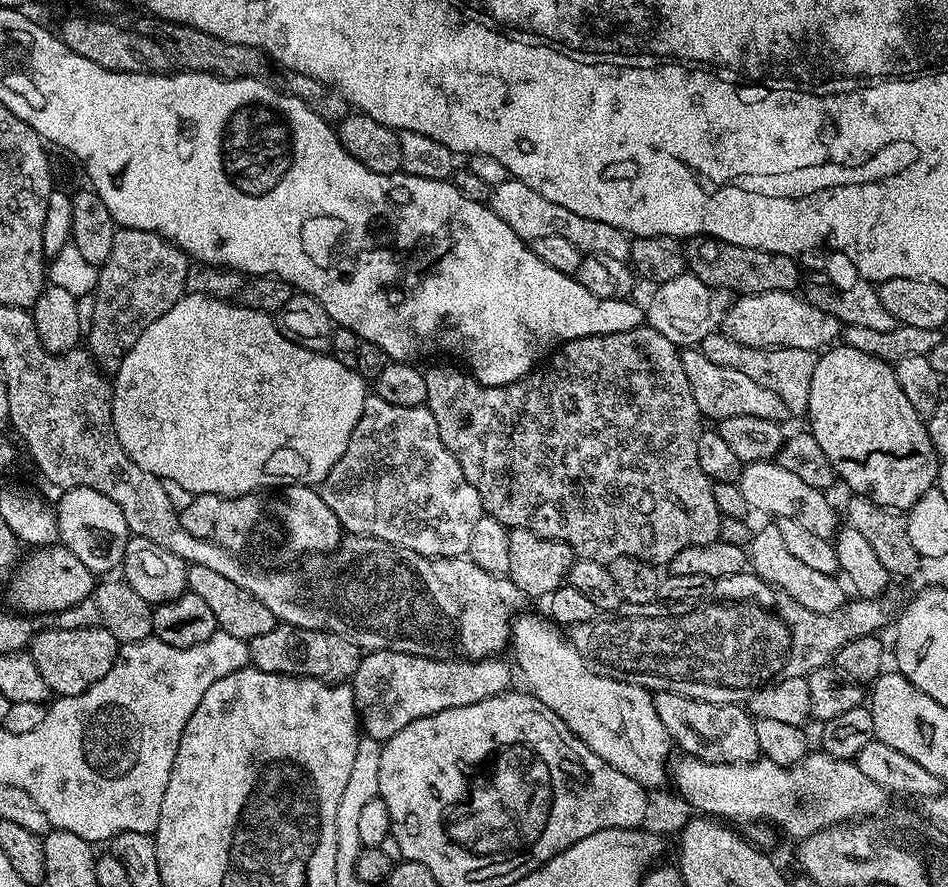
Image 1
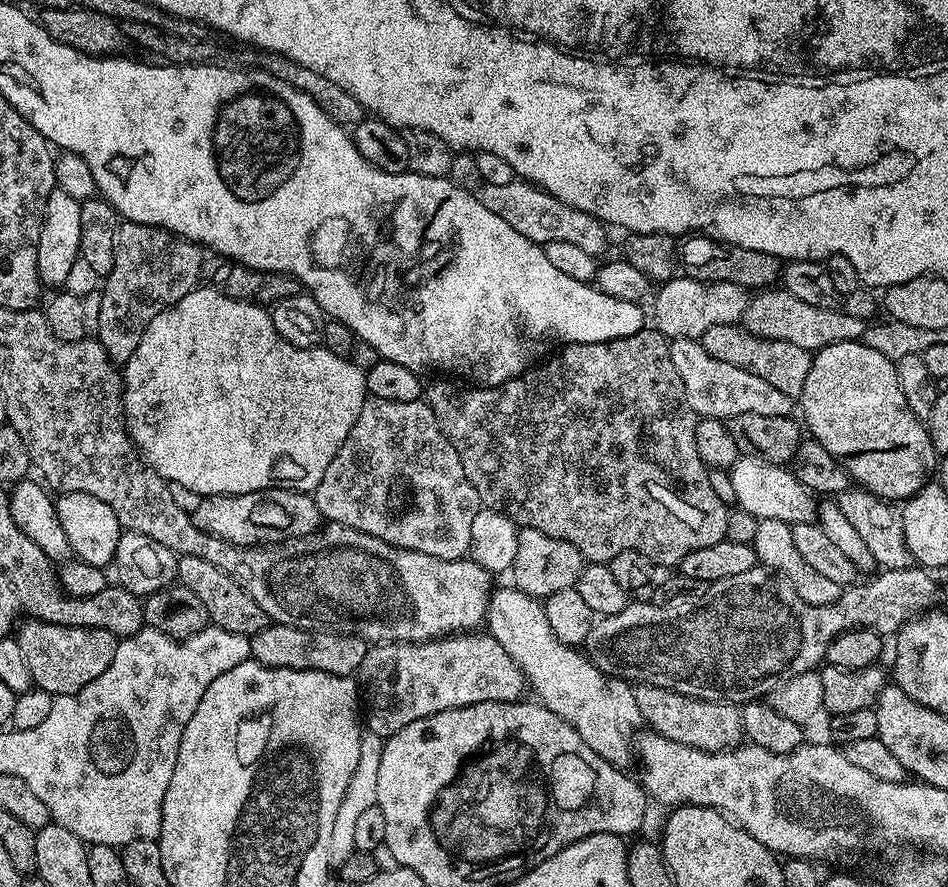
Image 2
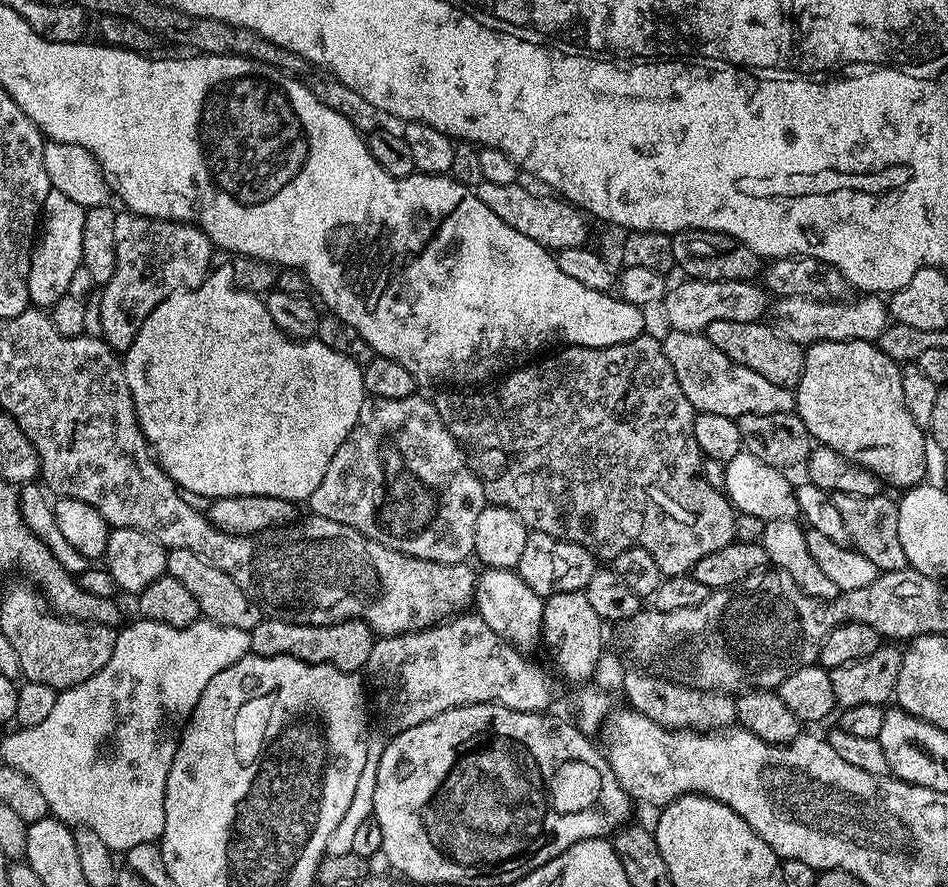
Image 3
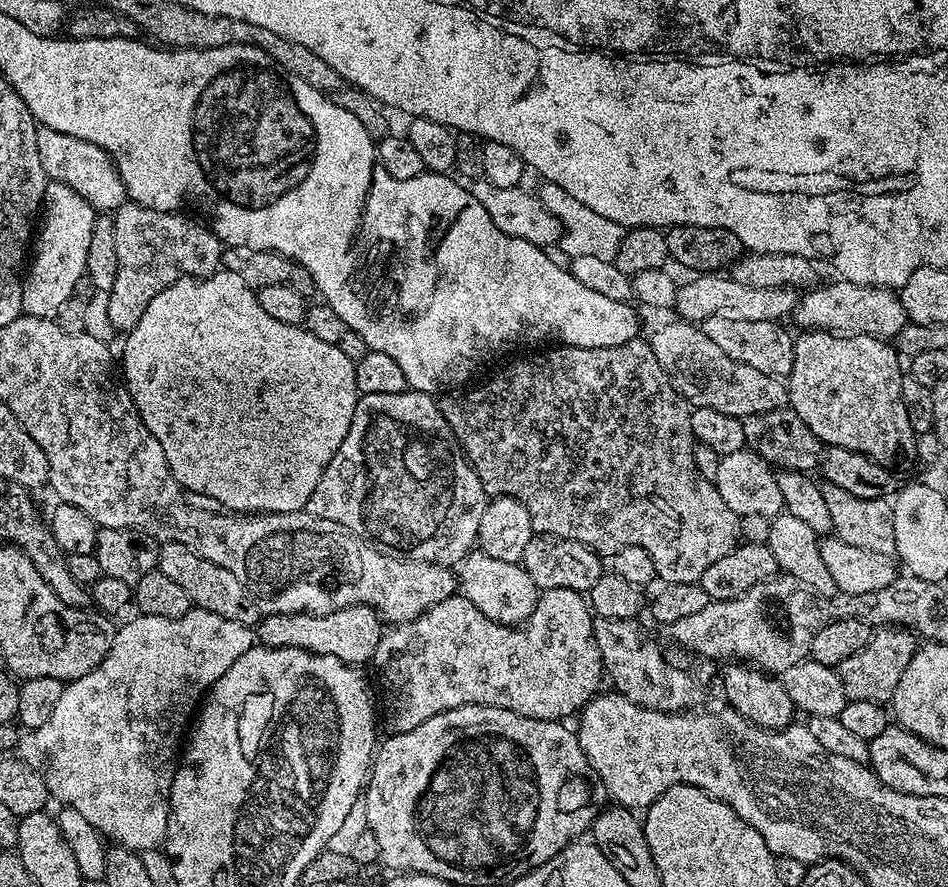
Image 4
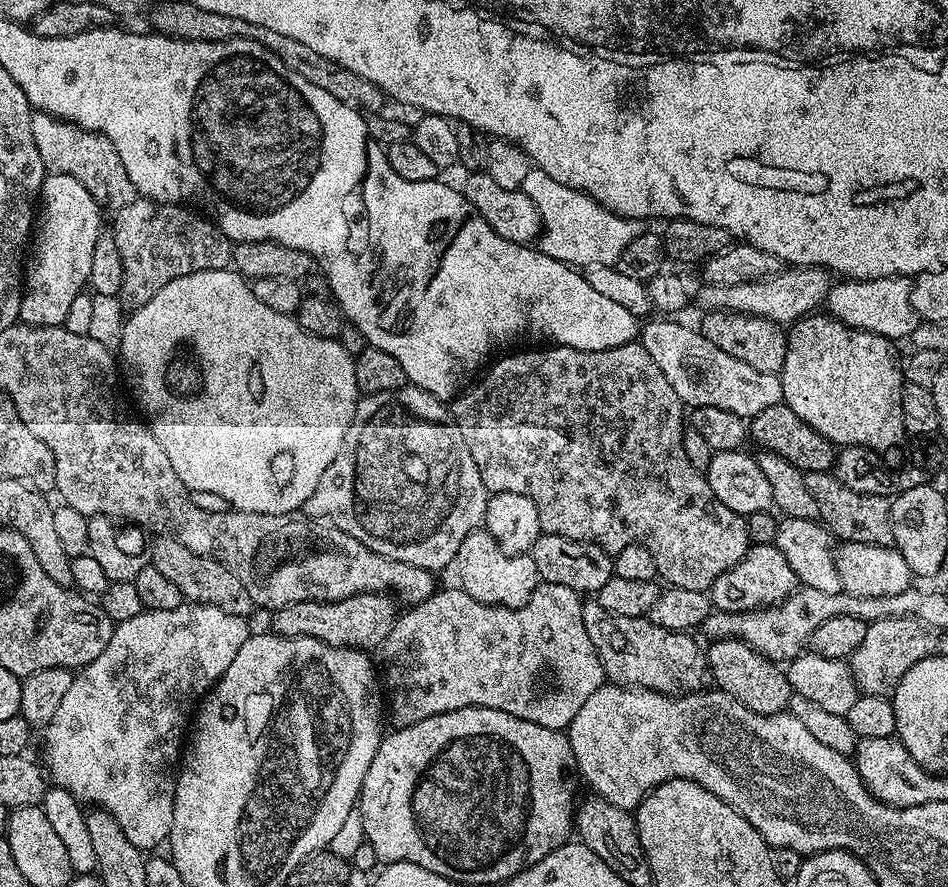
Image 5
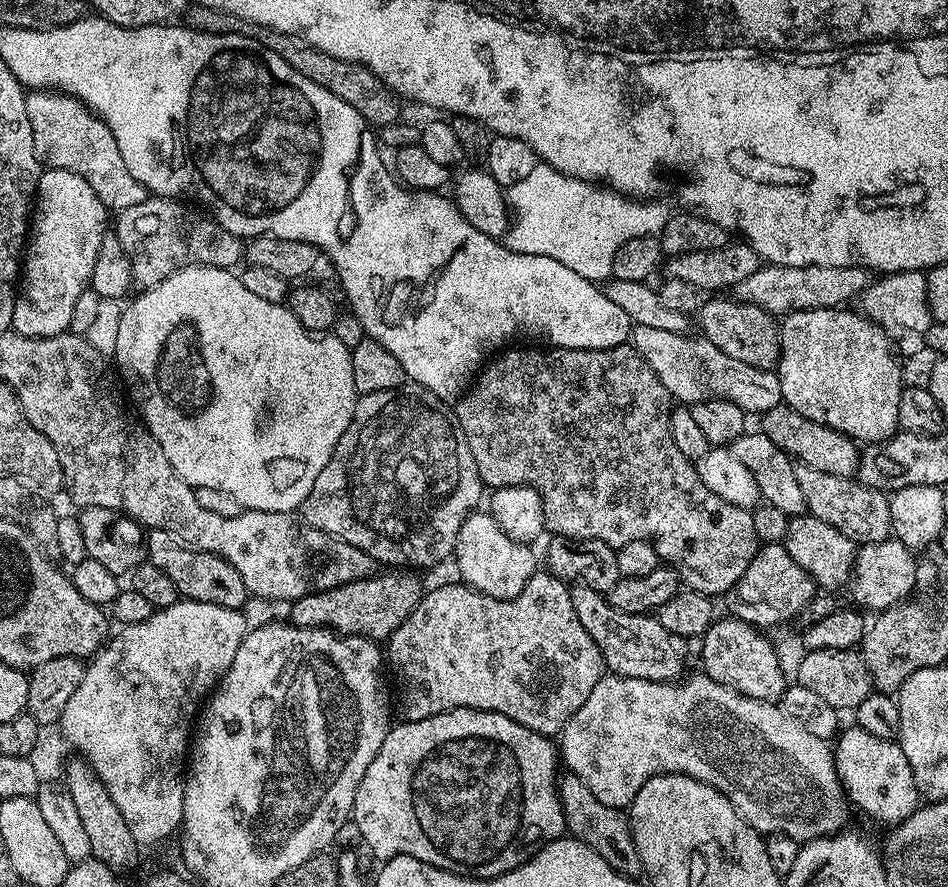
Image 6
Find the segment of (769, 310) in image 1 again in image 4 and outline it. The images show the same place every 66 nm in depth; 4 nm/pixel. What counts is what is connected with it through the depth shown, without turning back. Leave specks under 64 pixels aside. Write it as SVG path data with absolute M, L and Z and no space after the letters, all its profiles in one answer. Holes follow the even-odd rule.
M836 278L833 281L833 284L828 284L829 282L821 283L819 286L805 291L797 299L796 309L791 314L791 319L796 320L797 329L834 332L837 336L869 336L870 338L891 341L904 329L905 324L909 323L906 310L902 310L899 295L893 289L871 288L843 278Z

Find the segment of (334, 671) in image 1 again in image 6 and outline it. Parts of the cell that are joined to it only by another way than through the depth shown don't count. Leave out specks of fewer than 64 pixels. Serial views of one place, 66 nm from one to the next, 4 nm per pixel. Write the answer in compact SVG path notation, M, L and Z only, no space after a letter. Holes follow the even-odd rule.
M384 570L381 576L373 574L365 580L355 580L342 586L334 586L330 590L311 592L287 605L287 619L296 628L330 628L342 636L364 636L367 640L384 642L394 634L394 630L398 630L398 626L402 626L402 622L406 622L406 618L410 618L410 614L424 597L426 585L416 576L419 575L412 570Z

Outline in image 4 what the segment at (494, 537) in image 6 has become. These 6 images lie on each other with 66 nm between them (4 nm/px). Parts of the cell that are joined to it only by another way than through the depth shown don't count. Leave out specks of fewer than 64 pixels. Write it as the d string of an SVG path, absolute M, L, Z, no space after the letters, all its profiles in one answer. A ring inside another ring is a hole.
M473 550L458 565L459 591L486 614L495 624L519 626L528 619L538 599L538 589L534 578L525 570L523 563L502 562L490 558L490 554Z

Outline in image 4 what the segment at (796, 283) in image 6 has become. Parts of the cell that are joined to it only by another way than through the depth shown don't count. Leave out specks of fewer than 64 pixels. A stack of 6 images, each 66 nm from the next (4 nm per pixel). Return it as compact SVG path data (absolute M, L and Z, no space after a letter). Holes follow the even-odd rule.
M696 274L679 285L676 290L674 312L684 322L699 322L711 316L733 316L742 322L777 322L791 317L796 309L798 299L797 289L769 286L762 290L762 286L741 286L734 282L728 274Z

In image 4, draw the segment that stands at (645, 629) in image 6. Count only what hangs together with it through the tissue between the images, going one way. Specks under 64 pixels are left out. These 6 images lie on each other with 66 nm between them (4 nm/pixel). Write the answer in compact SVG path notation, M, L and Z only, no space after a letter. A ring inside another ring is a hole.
M596 616L592 621L607 679L619 695L643 708L659 712L695 709L704 700L700 684L684 668L671 664L664 652L639 628L636 620L615 620Z

